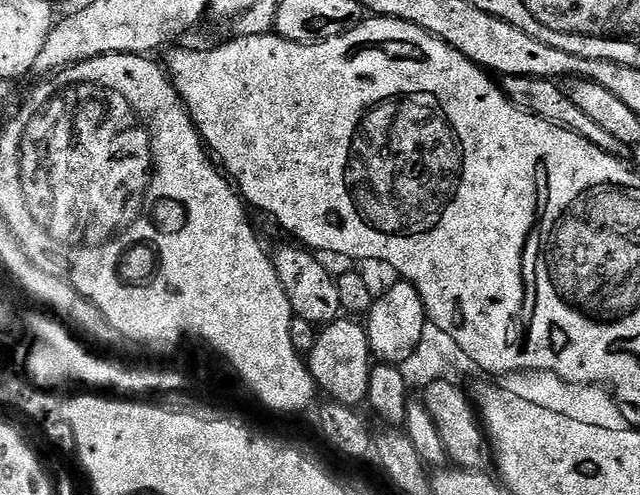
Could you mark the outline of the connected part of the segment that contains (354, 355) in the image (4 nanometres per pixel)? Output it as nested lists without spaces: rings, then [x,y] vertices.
[[[342,317],[320,332],[313,352],[307,355],[309,371],[322,392],[344,407],[360,408],[369,397],[371,369],[375,366],[373,351],[369,348],[369,332],[364,322],[353,317]]]

